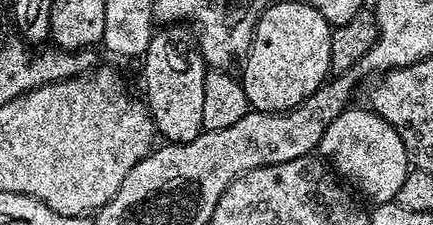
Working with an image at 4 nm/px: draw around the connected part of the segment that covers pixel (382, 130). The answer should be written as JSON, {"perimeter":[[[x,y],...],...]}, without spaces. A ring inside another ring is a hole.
{"perimeter":[[[346,108],[335,120],[331,120],[327,132],[323,132],[321,137],[320,157],[346,183],[354,182],[358,190],[356,193],[362,199],[370,198],[373,204],[394,201],[411,169],[407,148],[403,148],[399,132],[395,132],[395,128],[374,114],[372,109],[353,109]]]}

